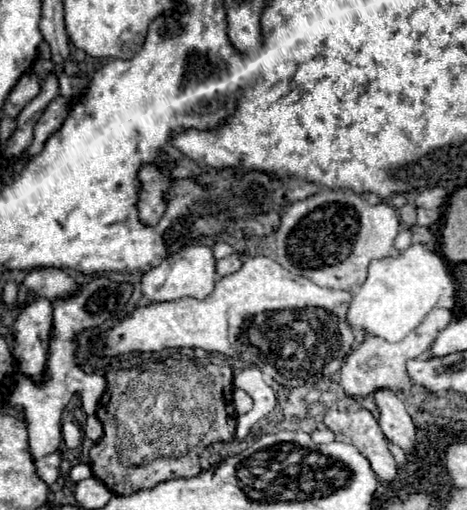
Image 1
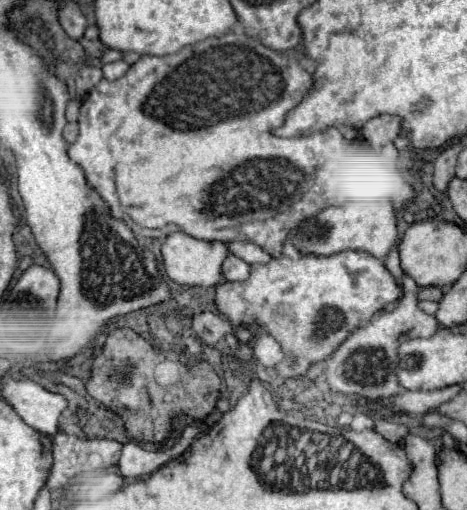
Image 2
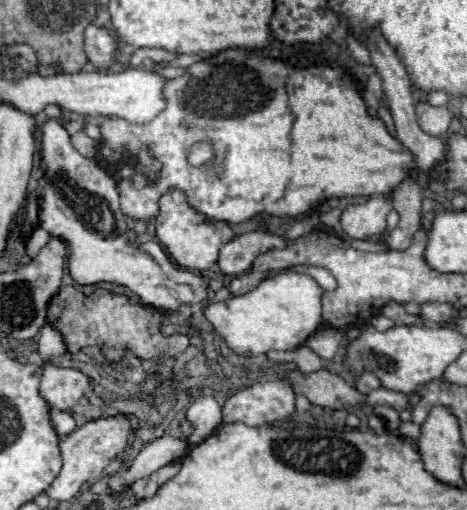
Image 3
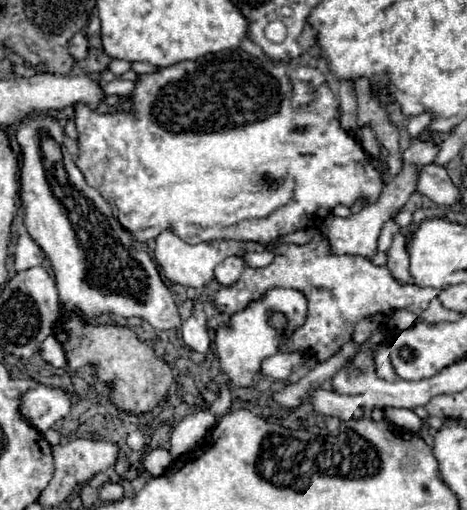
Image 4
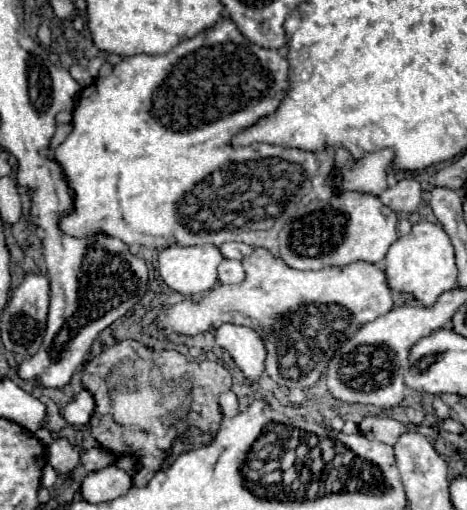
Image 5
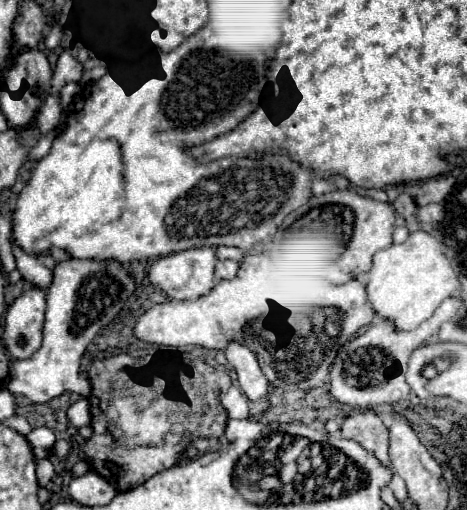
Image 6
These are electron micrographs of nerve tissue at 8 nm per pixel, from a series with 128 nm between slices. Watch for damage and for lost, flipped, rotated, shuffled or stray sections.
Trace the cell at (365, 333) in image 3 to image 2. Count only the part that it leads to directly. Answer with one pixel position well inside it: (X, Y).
(455, 354)

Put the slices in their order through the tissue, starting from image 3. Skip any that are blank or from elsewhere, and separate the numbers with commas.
3, 4, 2, 5, 6, 1

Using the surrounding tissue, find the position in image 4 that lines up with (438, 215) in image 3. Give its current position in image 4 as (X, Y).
(432, 224)

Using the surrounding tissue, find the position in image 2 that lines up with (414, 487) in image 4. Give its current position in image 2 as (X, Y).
(408, 496)

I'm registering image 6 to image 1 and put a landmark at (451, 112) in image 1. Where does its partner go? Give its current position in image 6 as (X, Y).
(446, 115)

